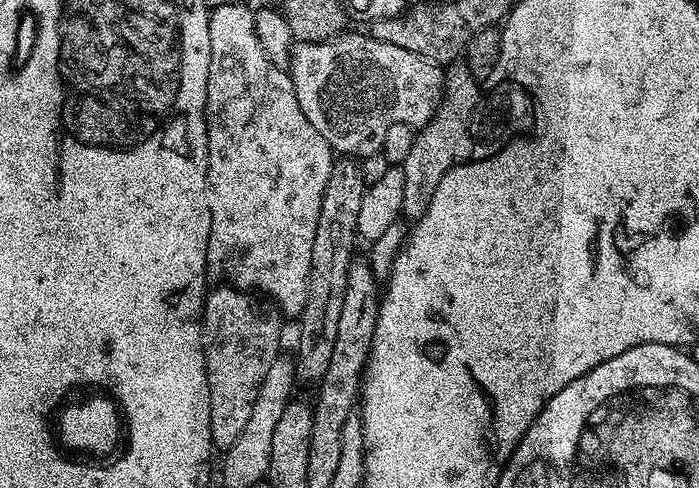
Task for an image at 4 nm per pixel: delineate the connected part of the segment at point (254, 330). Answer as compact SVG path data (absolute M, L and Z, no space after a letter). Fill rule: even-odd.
M223 286L207 293L202 313L204 361L210 386L210 434L217 449L234 446L238 434L254 411L258 386L270 370L270 362L281 355L280 320L275 311L267 312L251 300L245 289Z

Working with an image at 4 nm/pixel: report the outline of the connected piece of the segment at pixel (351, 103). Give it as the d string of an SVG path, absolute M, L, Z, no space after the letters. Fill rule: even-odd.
M350 30L329 40L293 43L287 71L292 78L298 106L302 106L302 114L306 114L310 126L326 138L333 153L347 154L352 158L377 155L383 149L386 130L390 130L390 126L409 124L413 130L423 128L436 113L444 90L445 69L441 65L410 50L402 50L402 46Z

